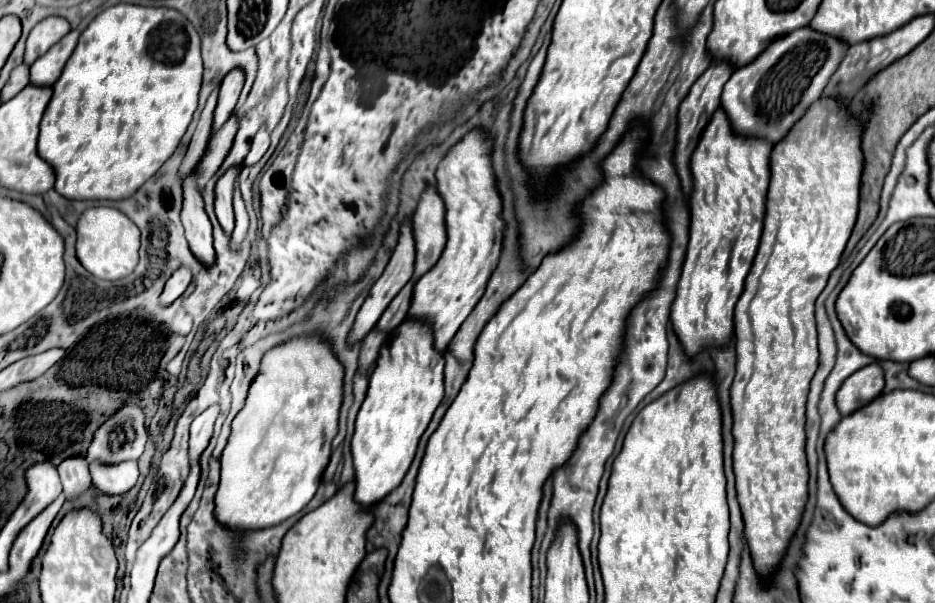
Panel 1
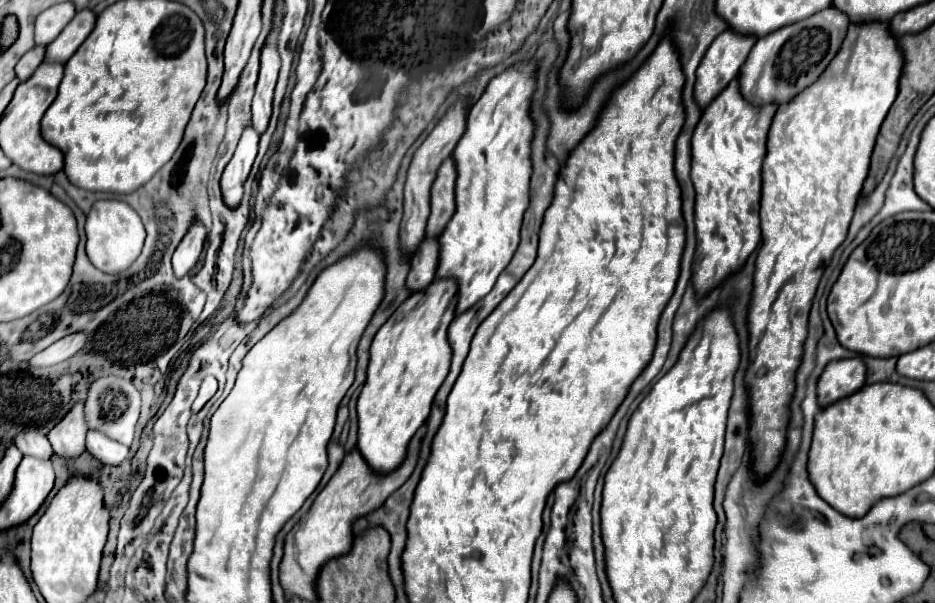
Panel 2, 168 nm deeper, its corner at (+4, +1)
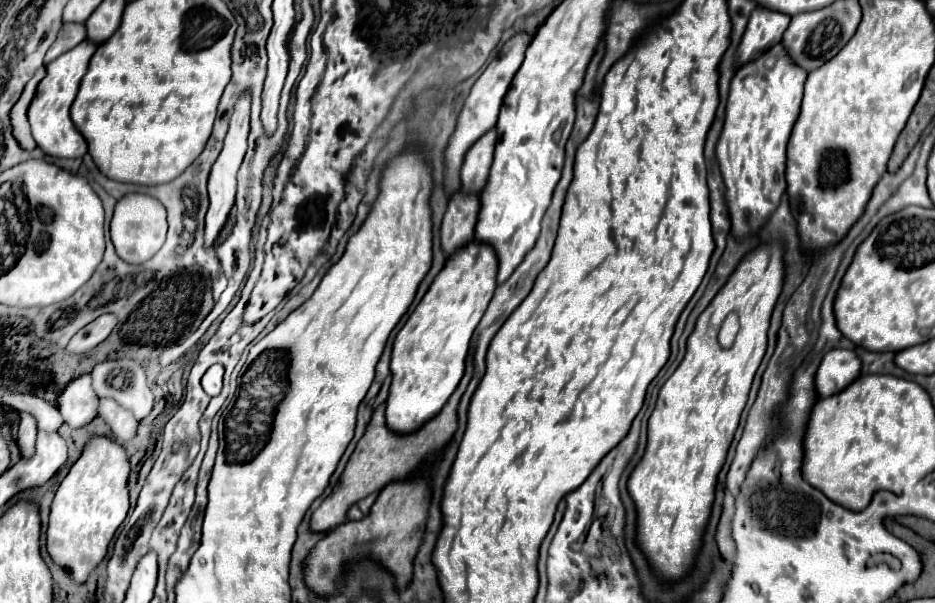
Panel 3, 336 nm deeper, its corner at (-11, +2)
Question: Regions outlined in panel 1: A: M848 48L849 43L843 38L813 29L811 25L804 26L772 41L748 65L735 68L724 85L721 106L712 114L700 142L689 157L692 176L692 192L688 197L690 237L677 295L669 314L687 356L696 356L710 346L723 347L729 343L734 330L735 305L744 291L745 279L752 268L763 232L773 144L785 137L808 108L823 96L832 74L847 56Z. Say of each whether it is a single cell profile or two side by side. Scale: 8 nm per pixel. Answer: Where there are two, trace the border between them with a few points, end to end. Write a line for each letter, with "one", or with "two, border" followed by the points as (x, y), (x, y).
A: two, border (721, 106), (736, 133), (762, 137), (772, 144)

